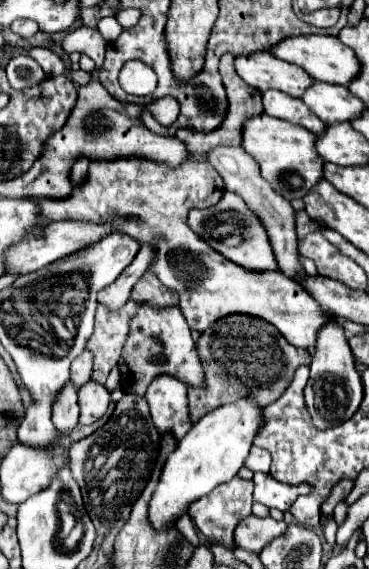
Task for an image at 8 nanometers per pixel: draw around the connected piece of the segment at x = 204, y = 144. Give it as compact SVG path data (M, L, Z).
M234 54L220 58L220 74L228 92L228 112L224 122L212 132L196 132L190 128L178 128L176 138L188 144L192 160L186 160L180 168L168 168L152 160L120 158L112 162L92 162L84 184L76 186L66 198L30 198L38 206L40 224L74 220L92 224L110 224L130 234L138 244L150 244L156 250L156 258L150 264L150 272L170 290L180 296L180 308L192 330L204 332L220 316L240 312L260 316L274 324L292 346L314 348L316 336L322 326L338 322L336 316L324 312L312 296L292 282L282 272L250 270L226 260L220 252L210 248L186 226L186 210L214 206L222 194L224 184L218 172L204 160L212 146L238 146L242 120L254 114L262 114L262 98L256 88L244 84L234 70Z

